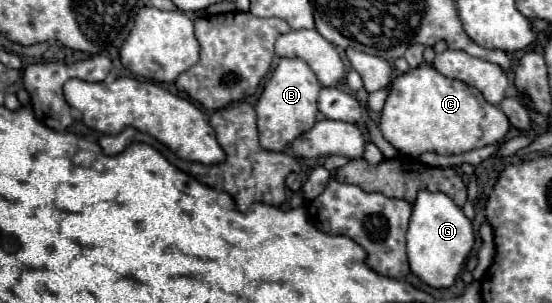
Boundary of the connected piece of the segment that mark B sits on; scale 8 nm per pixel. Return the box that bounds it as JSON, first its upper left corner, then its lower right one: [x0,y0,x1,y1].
[255,57,321,151]

